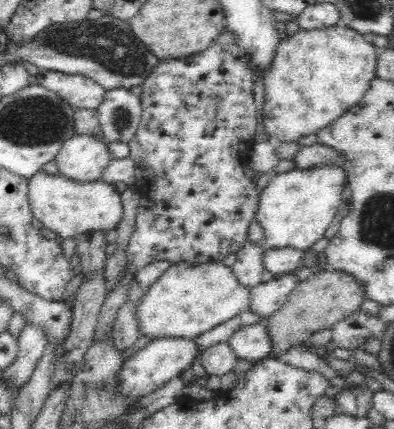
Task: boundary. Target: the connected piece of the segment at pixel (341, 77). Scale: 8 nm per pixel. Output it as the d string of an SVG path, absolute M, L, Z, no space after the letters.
M342 24L311 31L299 30L281 40L270 66L264 73L264 102L261 105L261 121L265 134L275 142L297 142L332 125L345 111L361 101L376 76L378 50L370 39Z

